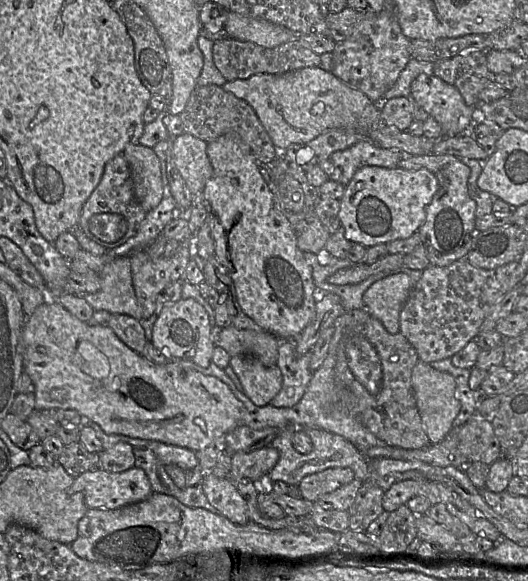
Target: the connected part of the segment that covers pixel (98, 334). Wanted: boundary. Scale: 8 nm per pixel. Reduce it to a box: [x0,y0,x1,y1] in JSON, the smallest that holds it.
[21,302,245,452]

